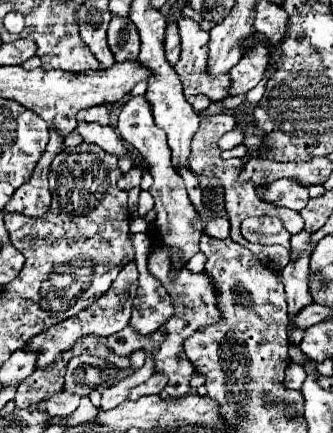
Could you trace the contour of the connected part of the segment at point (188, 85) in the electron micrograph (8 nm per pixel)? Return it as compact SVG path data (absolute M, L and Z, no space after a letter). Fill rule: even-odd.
M180 18L180 38L182 38L182 54L178 64L174 66L176 74L182 80L184 96L206 94L211 103L218 102L228 96L230 86L229 74L210 78L206 74L206 58L208 58L208 32L204 32L198 22L192 18Z

